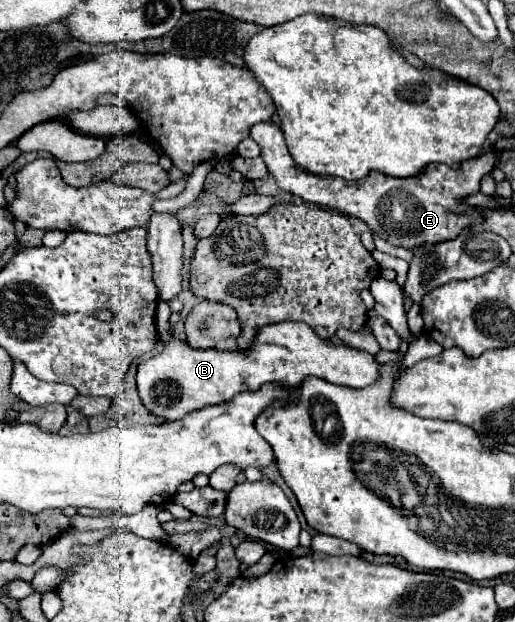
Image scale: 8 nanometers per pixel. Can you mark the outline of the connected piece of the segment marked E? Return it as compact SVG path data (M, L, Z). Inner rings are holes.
M272 120L254 124L250 130L250 136L260 146L260 152L262 152L260 156L264 158L268 172L276 178L282 190L288 190L300 196L304 202L312 202L324 208L334 208L342 214L354 216L364 224L368 224L368 228L374 234L378 234L380 238L388 240L394 246L416 248L424 242L432 244L432 242L450 240L450 238L456 238L464 228L484 222L482 212L478 208L468 206L464 200L470 194L476 194L480 190L480 180L484 174L492 172L498 152L488 152L478 158L466 160L458 170L450 166L434 164L434 166L428 166L416 178L394 178L394 176L372 170L366 178L346 184L344 178L308 174L300 166L296 166L288 152L282 128Z

